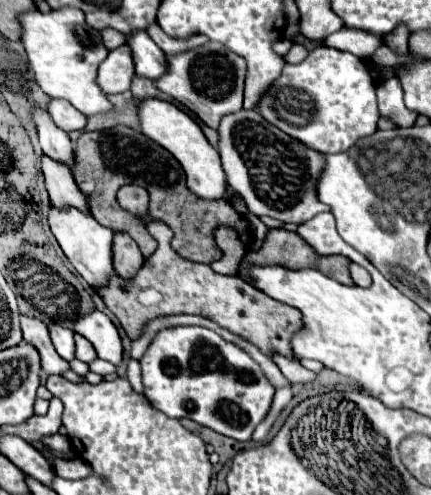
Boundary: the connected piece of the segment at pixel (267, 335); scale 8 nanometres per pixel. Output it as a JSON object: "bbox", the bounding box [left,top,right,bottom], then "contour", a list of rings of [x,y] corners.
{"bbox":[92,221,302,357],"contour":[[[152,221],[148,223],[148,231],[158,241],[158,249],[152,257],[144,261],[136,277],[122,279],[118,275],[112,275],[108,277],[106,285],[92,287],[94,293],[98,293],[100,299],[106,303],[106,307],[118,317],[120,325],[124,327],[130,339],[138,337],[146,321],[154,317],[192,313],[192,315],[208,317],[220,323],[222,327],[230,329],[232,333],[238,333],[240,337],[256,343],[262,349],[262,353],[268,357],[272,349],[292,357],[290,339],[302,327],[302,315],[294,307],[280,305],[280,301],[274,301],[262,291],[256,291],[250,283],[234,275],[238,271],[242,257],[246,255],[246,249],[234,227],[216,227],[214,239],[220,245],[224,257],[220,261],[214,261],[212,265],[192,263],[182,259],[178,253],[174,253],[174,249],[170,247],[173,232],[168,229],[168,225],[162,225],[160,221]]]}

